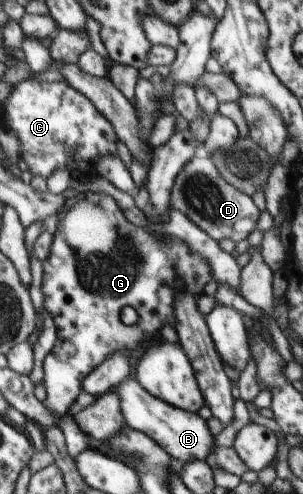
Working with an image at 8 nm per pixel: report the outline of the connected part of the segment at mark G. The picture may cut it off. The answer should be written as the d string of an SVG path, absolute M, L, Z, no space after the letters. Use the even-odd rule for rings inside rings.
M105 192L101 193L101 199L97 201L101 204L87 198L81 199L65 213L60 233L53 236L49 255L42 261L41 291L44 294L44 309L51 314L57 328L55 345L44 359L43 384L47 398L43 403L56 416L68 414L69 408L81 395L83 380L111 354L125 349L130 357L131 349L135 351L147 337L154 337L163 325L169 323L175 327L174 303L180 292L185 291L199 299L204 294L205 285L214 279L209 262L201 254L193 253L184 241L131 224L115 199L111 195L105 195ZM125 305L137 311L139 319L136 324L128 326L121 322L121 309Z

